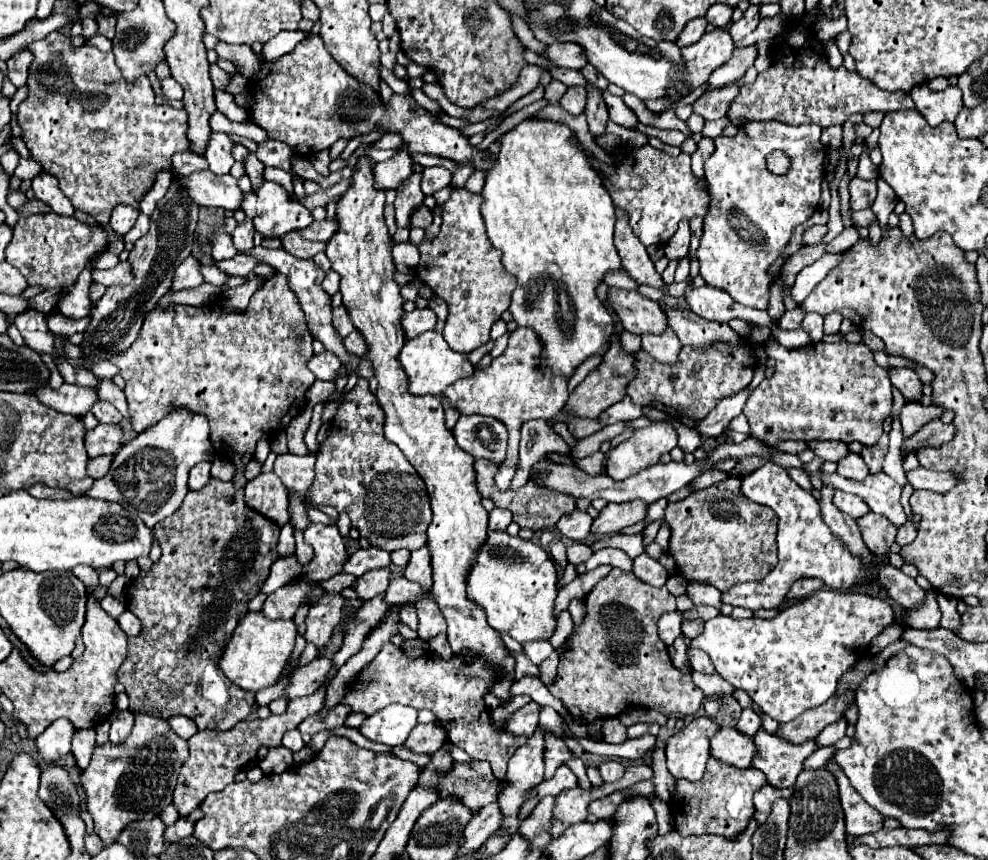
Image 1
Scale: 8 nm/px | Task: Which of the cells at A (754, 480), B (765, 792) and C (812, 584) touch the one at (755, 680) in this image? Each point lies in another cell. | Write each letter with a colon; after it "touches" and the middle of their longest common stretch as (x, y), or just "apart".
A: touches (838, 588)
B: apart
C: touches (812, 593)

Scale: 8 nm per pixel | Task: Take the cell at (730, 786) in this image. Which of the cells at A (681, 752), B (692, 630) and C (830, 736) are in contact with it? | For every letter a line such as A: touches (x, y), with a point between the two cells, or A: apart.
A: touches (700, 777)
B: apart
C: apart

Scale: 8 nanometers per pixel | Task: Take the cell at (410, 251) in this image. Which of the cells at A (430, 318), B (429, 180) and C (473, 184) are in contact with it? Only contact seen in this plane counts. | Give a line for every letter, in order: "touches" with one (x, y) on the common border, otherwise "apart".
A: apart
B: apart
C: apart

